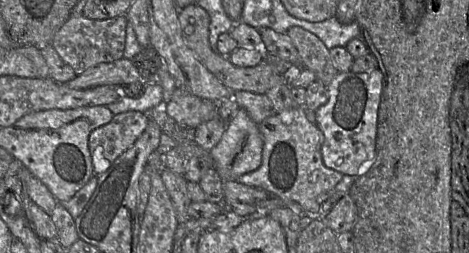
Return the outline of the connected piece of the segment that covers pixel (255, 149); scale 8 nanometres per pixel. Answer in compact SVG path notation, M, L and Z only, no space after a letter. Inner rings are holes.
M245 109L228 121L218 144L210 151L214 167L223 181L236 181L238 177L258 169L262 163L263 140L258 128Z

